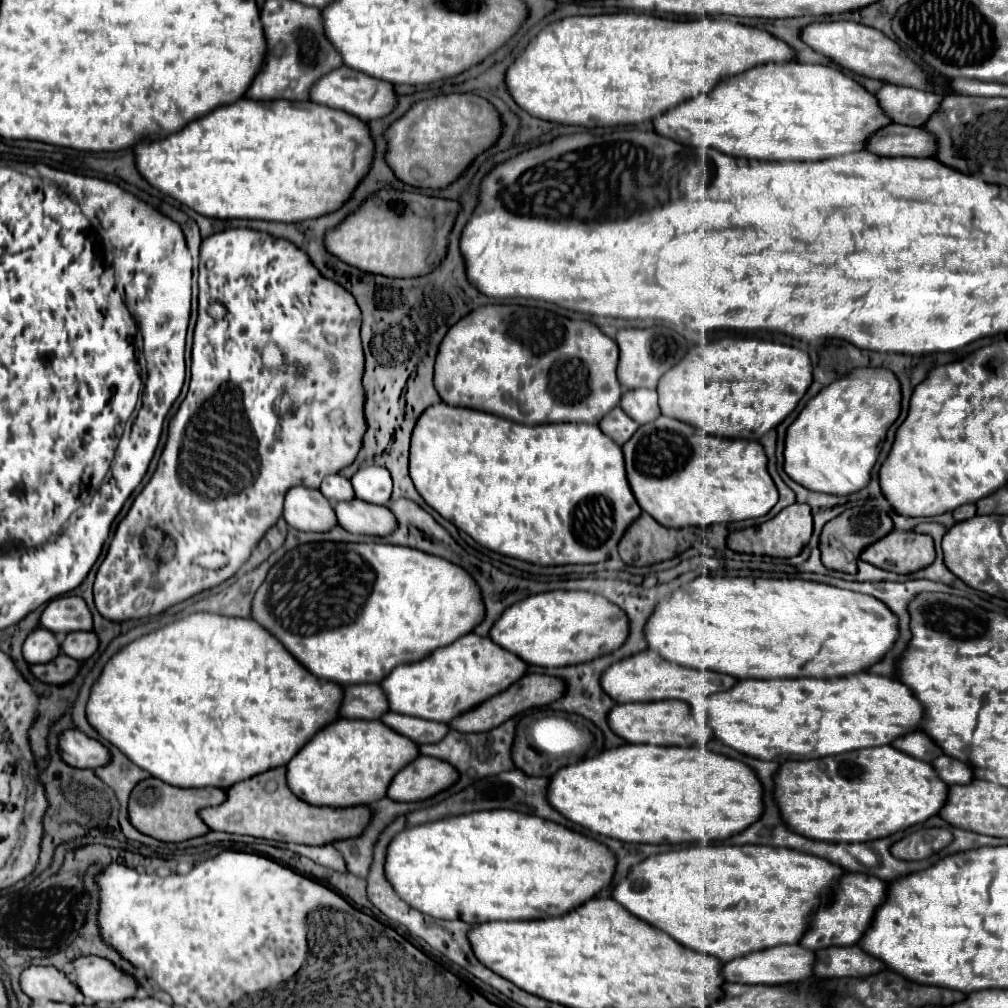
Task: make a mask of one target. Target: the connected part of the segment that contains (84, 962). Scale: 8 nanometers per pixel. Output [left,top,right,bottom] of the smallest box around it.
[72,956,136,1004]

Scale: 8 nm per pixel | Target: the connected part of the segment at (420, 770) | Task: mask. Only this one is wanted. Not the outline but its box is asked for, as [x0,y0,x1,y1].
[386,756,458,802]

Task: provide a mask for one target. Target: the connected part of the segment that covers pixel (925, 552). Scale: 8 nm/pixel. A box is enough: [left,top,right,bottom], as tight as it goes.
[860,530,936,574]

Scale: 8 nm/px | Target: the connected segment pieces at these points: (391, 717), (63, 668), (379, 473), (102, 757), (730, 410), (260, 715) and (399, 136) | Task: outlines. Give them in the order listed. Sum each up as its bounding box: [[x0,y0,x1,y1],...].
[[380,712,448,746],[30,654,78,684],[352,466,392,504],[58,728,110,770],[658,338,812,440],[86,612,342,788],[384,94,498,188]]

